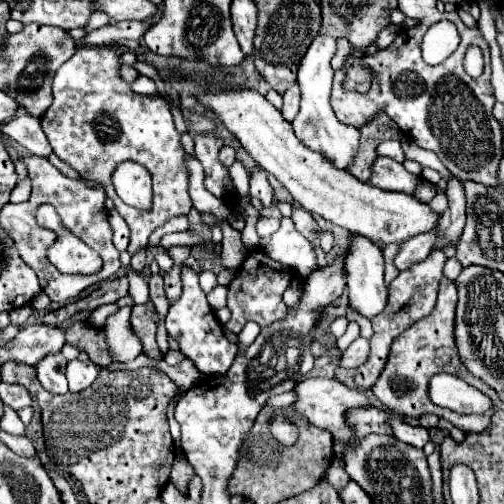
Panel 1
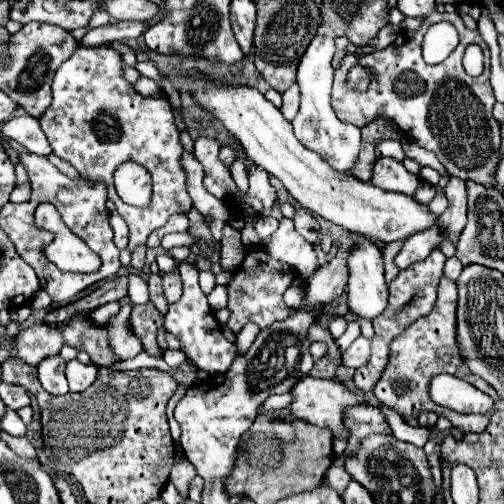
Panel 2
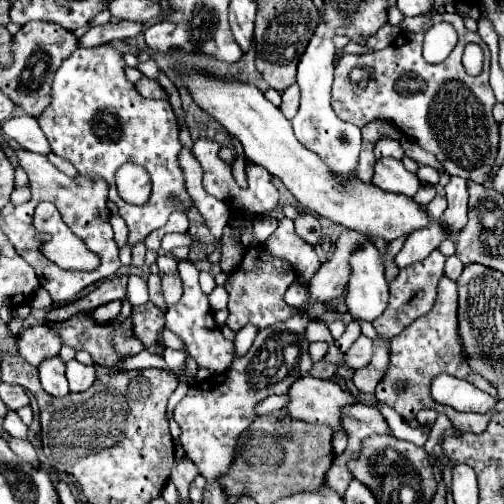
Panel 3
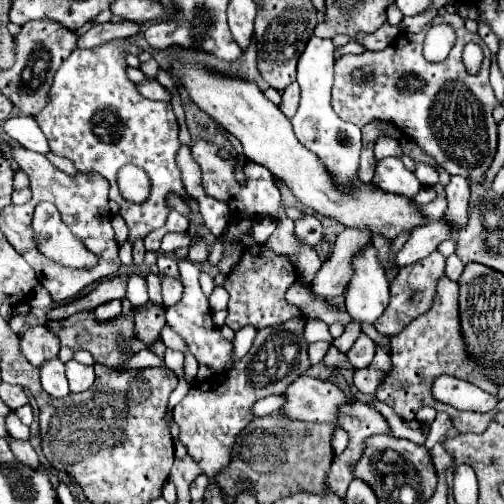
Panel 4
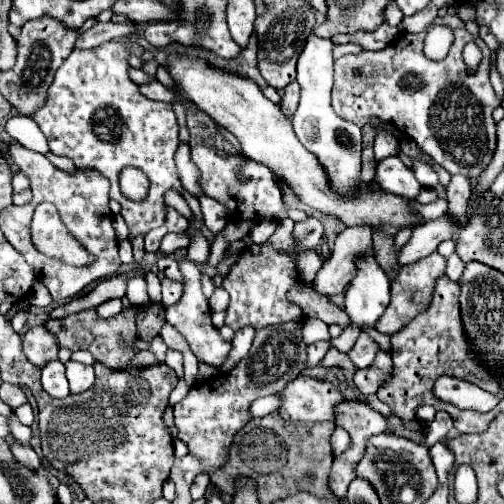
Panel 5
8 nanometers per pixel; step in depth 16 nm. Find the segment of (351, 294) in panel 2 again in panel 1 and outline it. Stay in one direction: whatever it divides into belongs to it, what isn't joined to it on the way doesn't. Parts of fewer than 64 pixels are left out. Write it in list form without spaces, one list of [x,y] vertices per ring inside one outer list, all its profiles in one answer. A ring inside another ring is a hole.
[[[356,236],[350,246],[348,258],[346,258],[346,270],[348,270],[348,304],[350,304],[350,308],[354,308],[360,316],[364,316],[368,320],[378,316],[386,308],[386,302],[388,302],[388,286],[384,284],[382,250],[368,238]]]

